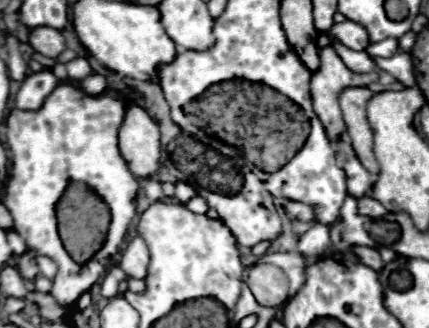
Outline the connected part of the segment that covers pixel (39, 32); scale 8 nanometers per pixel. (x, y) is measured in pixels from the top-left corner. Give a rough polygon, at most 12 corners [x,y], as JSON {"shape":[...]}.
{"shape":[[52,27],[28,33],[34,51],[58,57],[66,45],[62,33]]}

